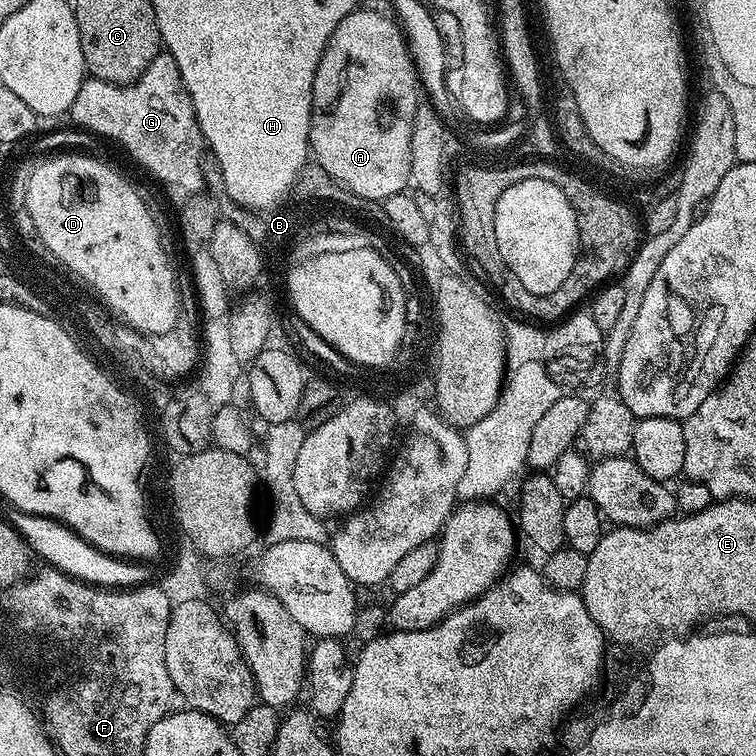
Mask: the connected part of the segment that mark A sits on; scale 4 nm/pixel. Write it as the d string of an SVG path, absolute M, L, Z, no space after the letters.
M355 8L334 30L322 58L312 87L311 159L319 171L331 176L346 191L358 198L383 202L390 194L404 192L412 178L410 138L416 112L422 106L422 88L408 49L404 29L387 11Z

